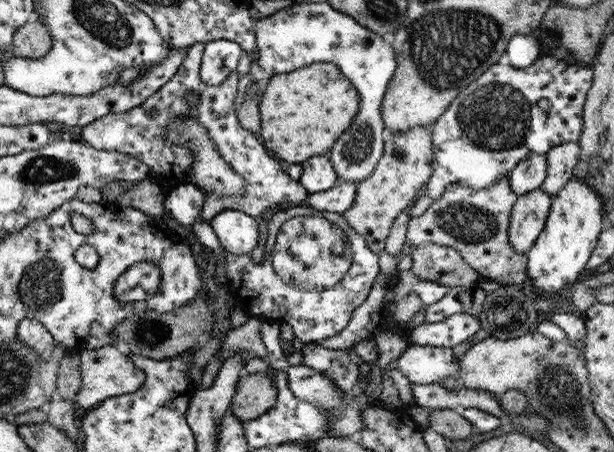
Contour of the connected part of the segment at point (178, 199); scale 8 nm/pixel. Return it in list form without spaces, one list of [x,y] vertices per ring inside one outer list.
[[[183,184],[171,191],[165,200],[165,209],[171,216],[191,230],[191,224],[195,224],[201,214],[204,195],[193,184]]]

